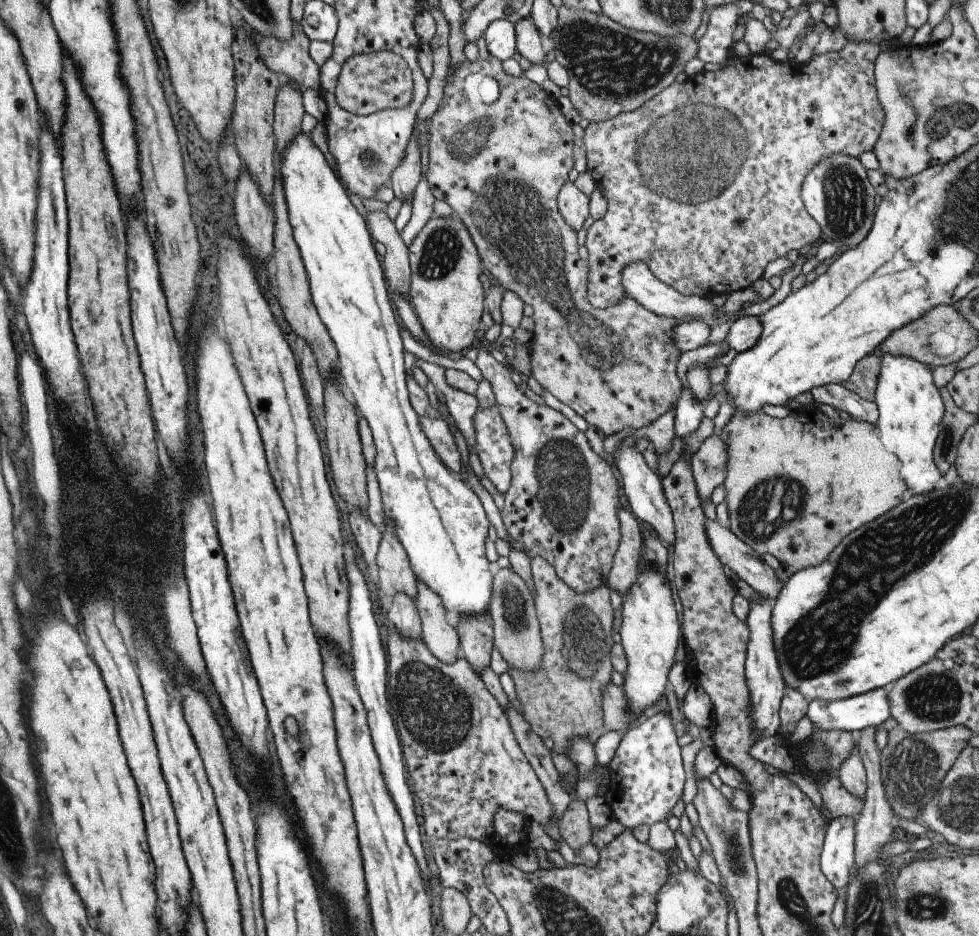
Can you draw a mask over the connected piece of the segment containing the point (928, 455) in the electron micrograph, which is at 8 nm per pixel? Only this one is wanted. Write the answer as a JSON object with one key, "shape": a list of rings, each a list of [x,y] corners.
{"shape":[[[881,354],[874,400],[880,416],[877,427],[885,447],[900,459],[900,476],[912,494],[926,494],[943,484],[933,452],[945,406],[940,389],[932,380],[932,371],[932,367],[916,358]]]}

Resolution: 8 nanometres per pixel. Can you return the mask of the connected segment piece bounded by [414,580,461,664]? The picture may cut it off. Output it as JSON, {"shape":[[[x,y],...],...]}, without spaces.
{"shape":[[[417,580],[415,603],[421,618],[422,640],[438,660],[451,664],[460,655],[459,636],[442,598]]]}

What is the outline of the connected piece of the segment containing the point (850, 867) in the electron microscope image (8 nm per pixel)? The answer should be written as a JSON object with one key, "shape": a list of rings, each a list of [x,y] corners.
{"shape":[[[840,816],[829,822],[825,834],[820,866],[835,889],[846,888],[855,870],[856,818]]]}

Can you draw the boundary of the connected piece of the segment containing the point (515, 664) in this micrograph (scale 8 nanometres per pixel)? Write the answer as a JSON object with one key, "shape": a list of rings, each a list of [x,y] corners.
{"shape":[[[512,566],[501,568],[493,576],[490,613],[494,626],[493,647],[500,650],[508,666],[522,672],[536,672],[542,666],[544,642],[542,642],[540,623],[535,611],[535,600],[528,590],[524,578],[520,578]]]}

